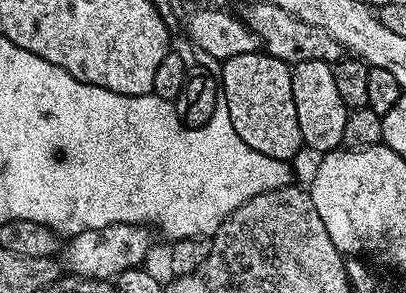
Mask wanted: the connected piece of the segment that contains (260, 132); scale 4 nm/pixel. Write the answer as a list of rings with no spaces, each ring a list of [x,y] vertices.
[[[259,49],[250,53],[241,53],[221,64],[220,95],[230,103],[231,115],[236,124],[236,131],[246,145],[252,146],[257,153],[268,157],[293,160],[298,150],[303,150],[300,121],[296,121],[296,101],[292,101],[291,64],[280,61]]]

